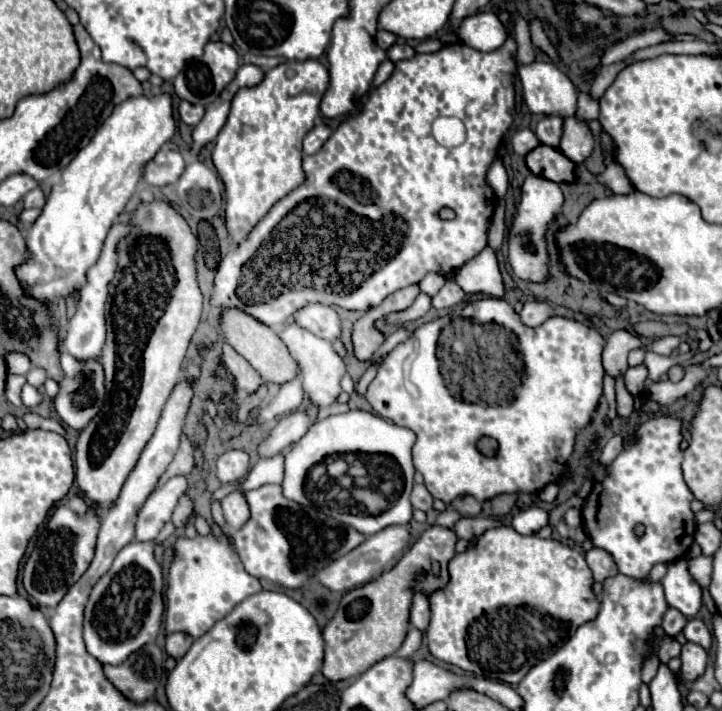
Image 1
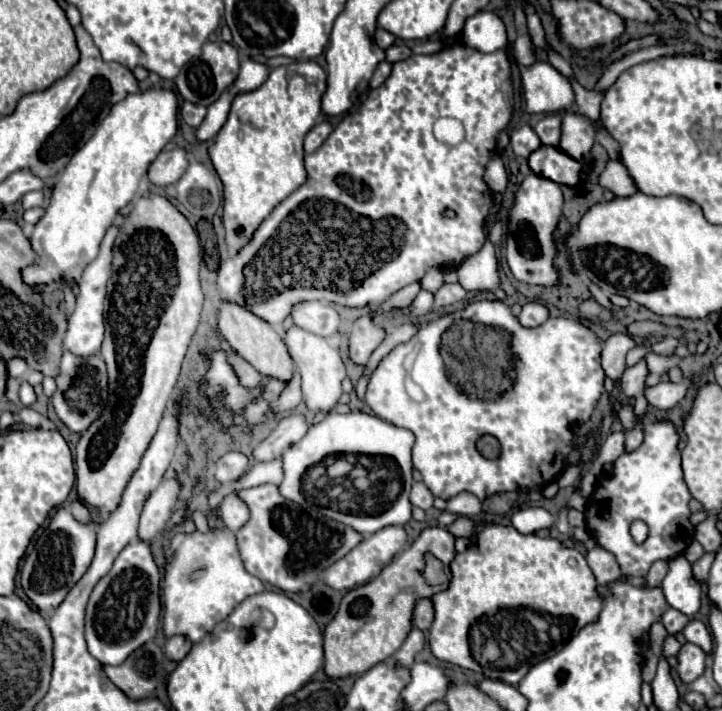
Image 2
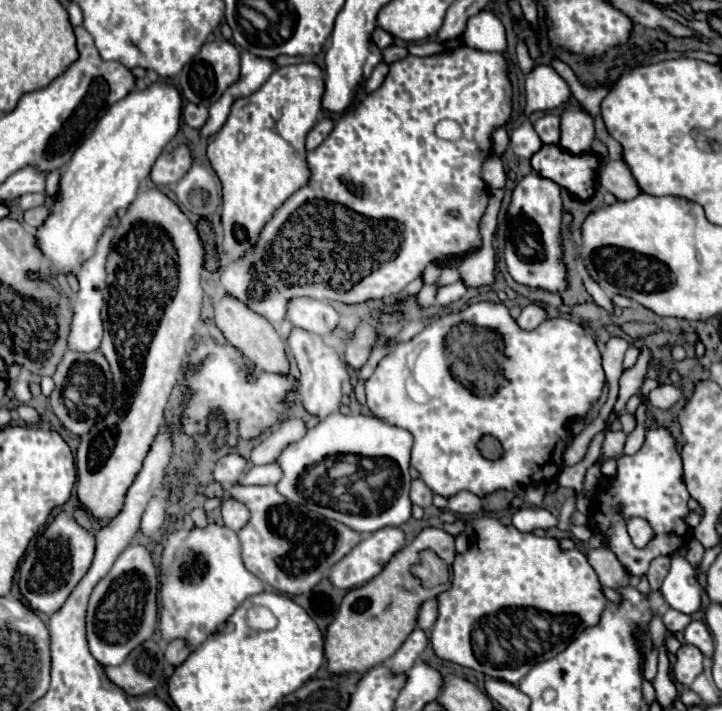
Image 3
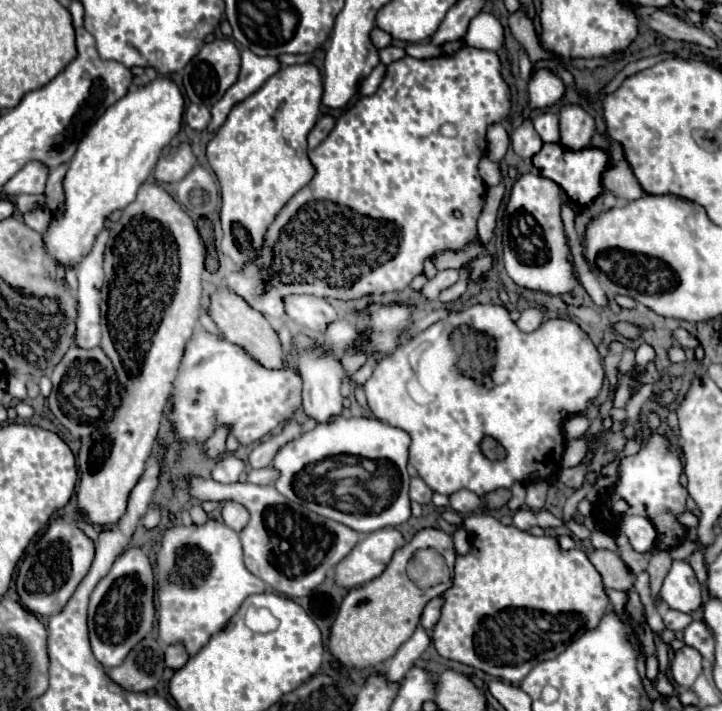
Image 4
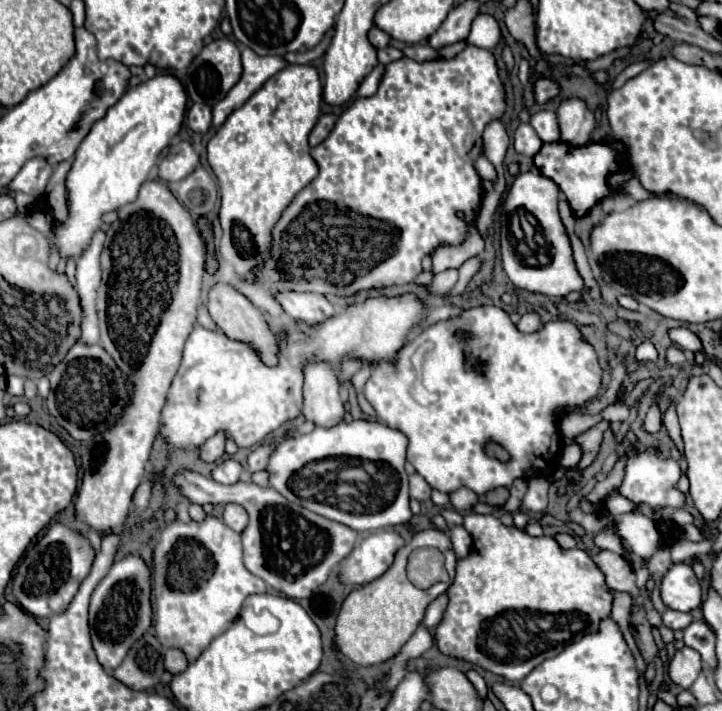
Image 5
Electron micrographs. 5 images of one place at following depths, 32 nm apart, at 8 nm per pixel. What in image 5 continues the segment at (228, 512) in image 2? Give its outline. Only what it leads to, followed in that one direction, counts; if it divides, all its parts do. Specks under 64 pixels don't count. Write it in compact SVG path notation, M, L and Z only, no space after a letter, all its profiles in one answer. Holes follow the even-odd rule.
M226 504L224 508L224 522L234 530L234 532L242 532L248 524L248 512L238 506L238 504Z

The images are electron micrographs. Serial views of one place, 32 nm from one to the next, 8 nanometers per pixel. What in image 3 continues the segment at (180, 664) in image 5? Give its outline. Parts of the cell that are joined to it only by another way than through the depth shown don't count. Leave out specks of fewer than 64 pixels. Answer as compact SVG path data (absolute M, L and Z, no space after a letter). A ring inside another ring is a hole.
M174 640L166 646L166 660L172 664L172 666L180 666L186 658L190 656L190 650L186 646L184 640Z

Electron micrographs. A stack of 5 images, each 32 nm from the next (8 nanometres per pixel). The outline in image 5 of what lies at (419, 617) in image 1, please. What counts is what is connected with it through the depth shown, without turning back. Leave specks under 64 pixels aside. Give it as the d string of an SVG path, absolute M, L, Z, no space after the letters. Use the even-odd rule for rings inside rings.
M444 594L444 596L440 596L440 598L436 598L436 600L428 606L428 610L426 610L424 626L426 626L426 628L438 626L438 624L440 624L440 620L442 620L442 616L444 616L446 606L448 606L448 596L446 596L446 594Z

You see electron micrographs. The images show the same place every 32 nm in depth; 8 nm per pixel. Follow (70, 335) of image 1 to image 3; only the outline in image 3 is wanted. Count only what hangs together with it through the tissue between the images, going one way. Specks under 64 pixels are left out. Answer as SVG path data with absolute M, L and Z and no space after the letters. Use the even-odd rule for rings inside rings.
M106 228L104 234L100 236L98 244L96 244L96 252L92 258L88 258L80 272L78 272L78 282L80 282L80 290L76 292L76 300L74 300L74 318L72 318L72 332L68 336L68 346L72 350L80 350L80 352L92 352L100 346L102 342L102 322L100 322L100 310L102 310L102 290L106 286L104 282L104 262L108 256L108 242L112 240L112 228Z

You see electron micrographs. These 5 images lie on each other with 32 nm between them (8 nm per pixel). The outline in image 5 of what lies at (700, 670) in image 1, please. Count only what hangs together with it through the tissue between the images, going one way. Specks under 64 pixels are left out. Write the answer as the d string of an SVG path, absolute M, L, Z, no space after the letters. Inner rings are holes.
M684 646L684 648L676 650L676 654L670 658L668 676L676 686L690 688L692 682L696 680L696 676L700 674L700 668L702 668L700 654L696 654L696 650Z

